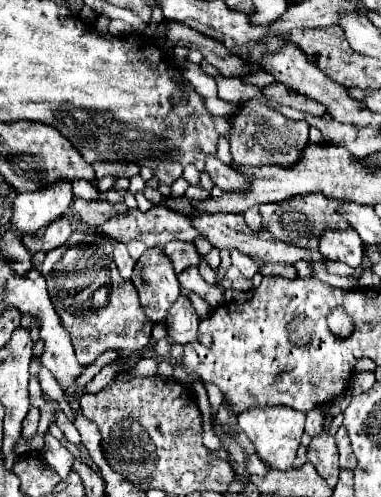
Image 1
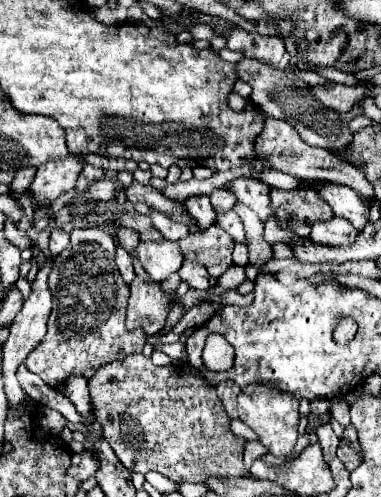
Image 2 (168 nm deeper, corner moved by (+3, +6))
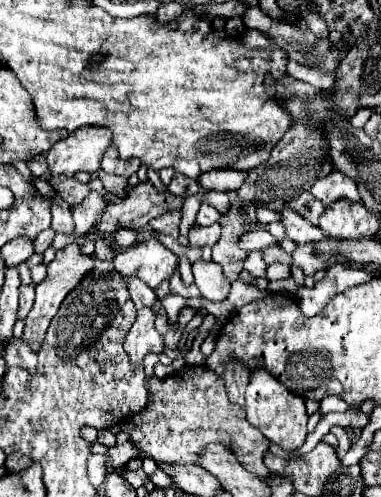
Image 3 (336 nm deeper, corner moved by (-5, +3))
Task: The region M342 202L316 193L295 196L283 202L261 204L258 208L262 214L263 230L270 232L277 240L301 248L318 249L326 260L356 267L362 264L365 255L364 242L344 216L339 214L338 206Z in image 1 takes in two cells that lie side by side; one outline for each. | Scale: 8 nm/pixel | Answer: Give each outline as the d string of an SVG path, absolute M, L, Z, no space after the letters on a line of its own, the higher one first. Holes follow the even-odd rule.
M304 194L275 202L258 205L262 214L263 230L270 232L277 240L286 244L316 250L319 247L319 239L327 230L347 230L350 224L339 214L338 206L343 200L327 198L327 195Z
M327 230L319 239L318 252L329 261L356 267L364 258L364 242L356 230Z

